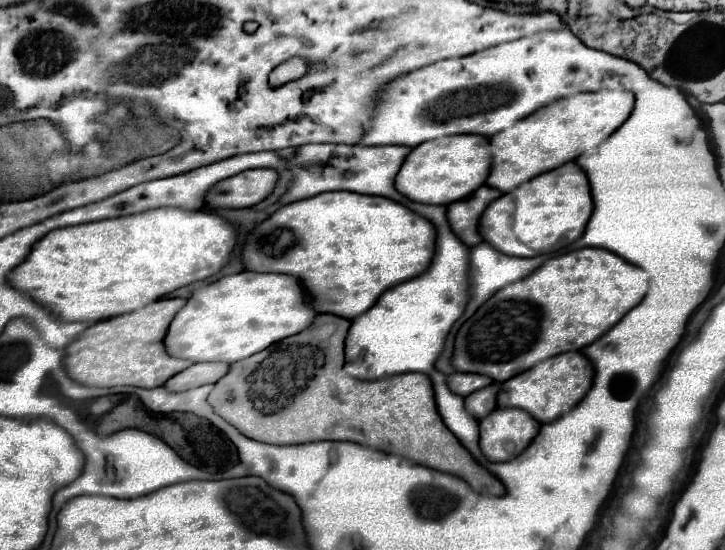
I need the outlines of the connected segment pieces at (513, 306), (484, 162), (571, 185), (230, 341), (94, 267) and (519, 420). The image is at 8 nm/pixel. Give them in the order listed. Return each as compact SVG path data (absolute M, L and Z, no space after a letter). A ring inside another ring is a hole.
M581 248L553 256L527 278L513 282L511 286L505 286L503 290L493 294L467 322L463 322L455 336L451 364L455 372L473 372L489 376L493 382L505 382L515 374L529 370L537 362L593 344L641 302L641 298L647 294L647 288L649 274L609 250Z
M475 134L443 136L437 140L423 142L409 152L395 176L395 188L399 194L407 196L413 202L447 206L451 202L467 198L467 194L473 194L479 186L483 186L489 168L491 148L487 138Z
M567 162L565 166L539 174L491 202L481 214L479 234L501 254L531 258L557 252L575 242L583 234L591 212L593 200L587 176L575 162Z
M239 272L197 288L175 314L163 342L167 354L175 358L231 364L265 350L281 338L301 332L313 318L315 312L305 304L297 278L287 274Z
M159 208L127 218L109 218L51 230L47 236L35 242L29 256L9 272L7 282L15 290L29 296L33 302L53 312L63 322L93 324L113 316L135 312L181 286L217 274L227 264L235 244L235 228L217 214L203 210Z
M497 408L479 420L479 448L491 462L507 462L519 456L539 432L535 422L523 410Z

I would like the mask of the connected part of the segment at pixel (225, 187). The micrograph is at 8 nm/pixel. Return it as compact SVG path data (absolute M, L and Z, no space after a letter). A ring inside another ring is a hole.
M245 170L217 182L205 194L205 202L213 208L251 208L273 192L275 182L277 176L273 170Z

